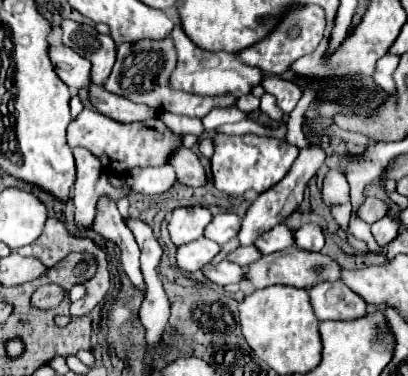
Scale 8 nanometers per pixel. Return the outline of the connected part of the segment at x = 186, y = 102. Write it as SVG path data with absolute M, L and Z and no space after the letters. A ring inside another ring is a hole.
M172 37L168 39L142 39L140 43L122 43L118 47L118 59L112 69L112 75L106 79L104 89L110 93L122 95L134 103L144 103L156 111L170 111L178 115L188 115L188 117L206 117L212 109L216 107L234 107L236 97L234 95L216 95L216 97L200 97L184 91L174 91L168 87L168 77L176 69L176 49L172 43Z

